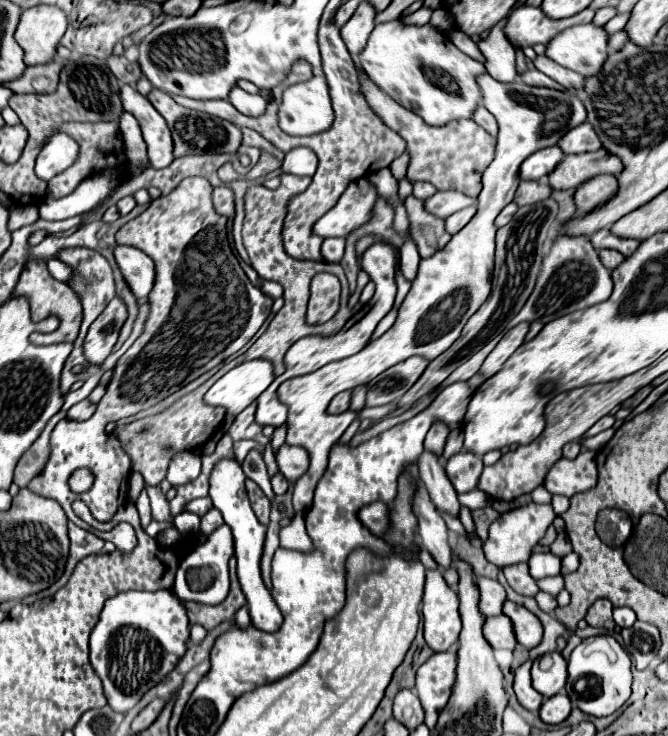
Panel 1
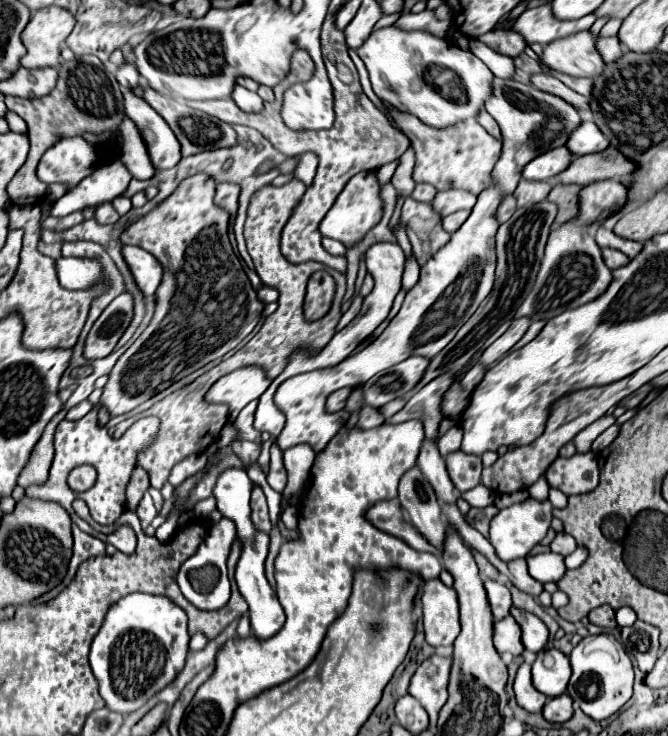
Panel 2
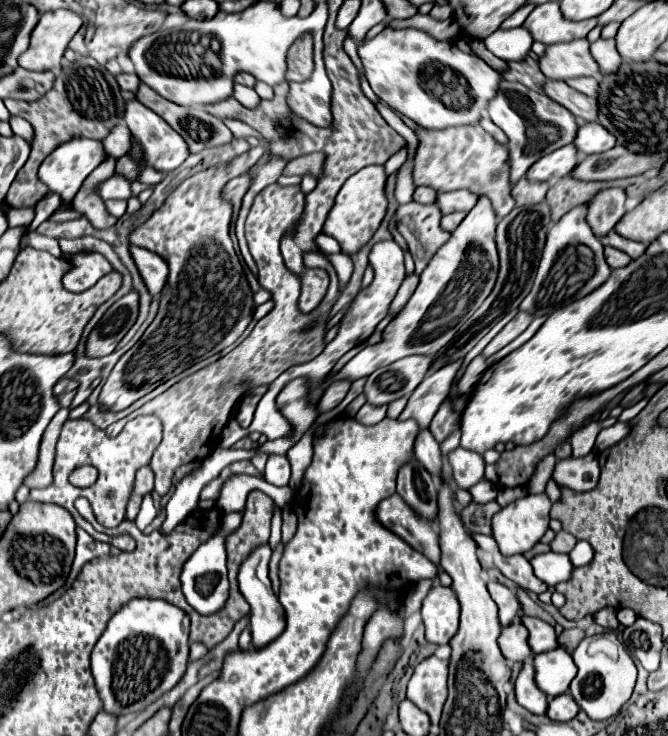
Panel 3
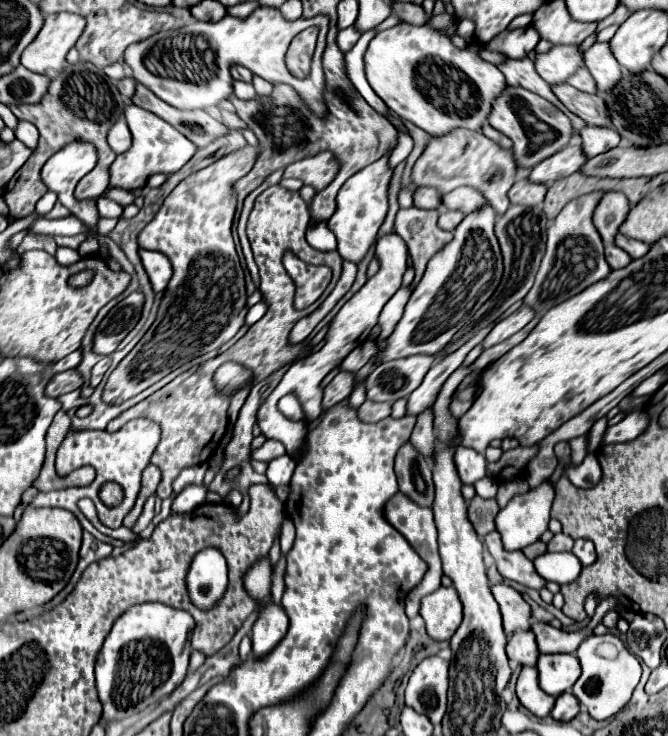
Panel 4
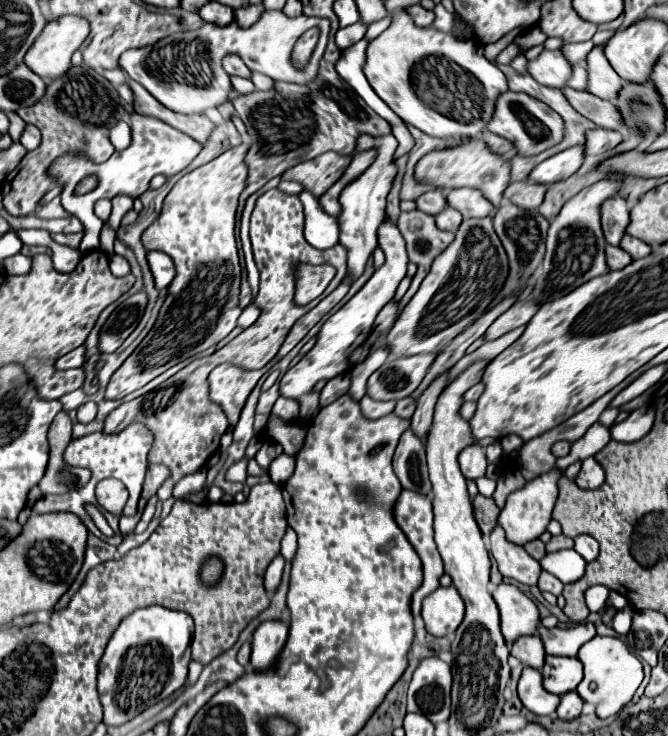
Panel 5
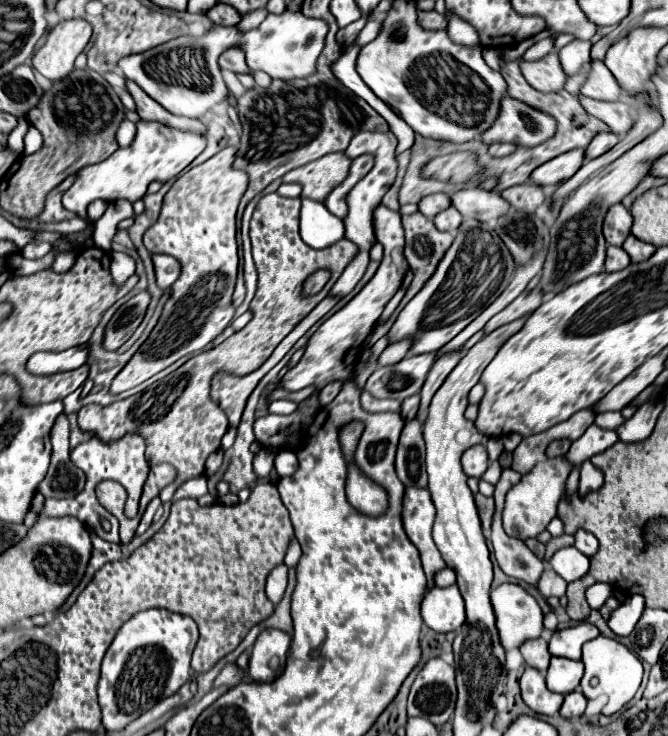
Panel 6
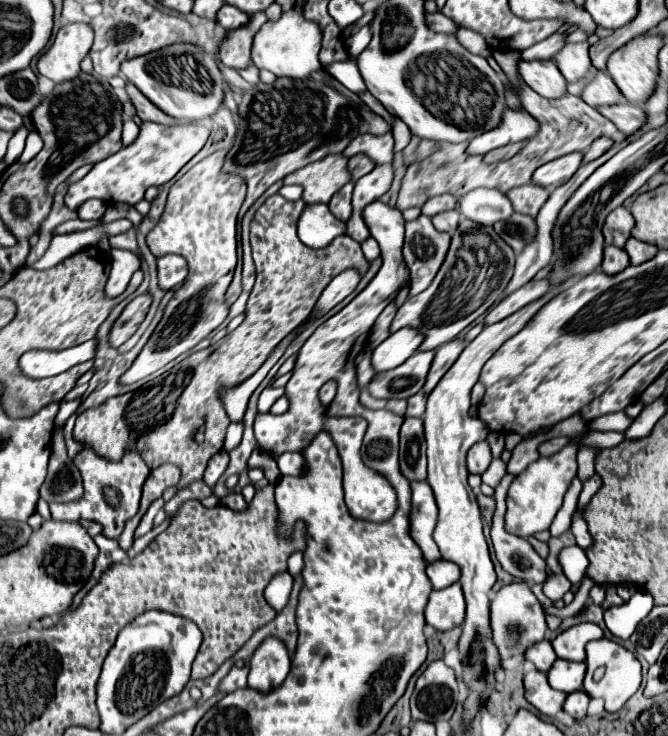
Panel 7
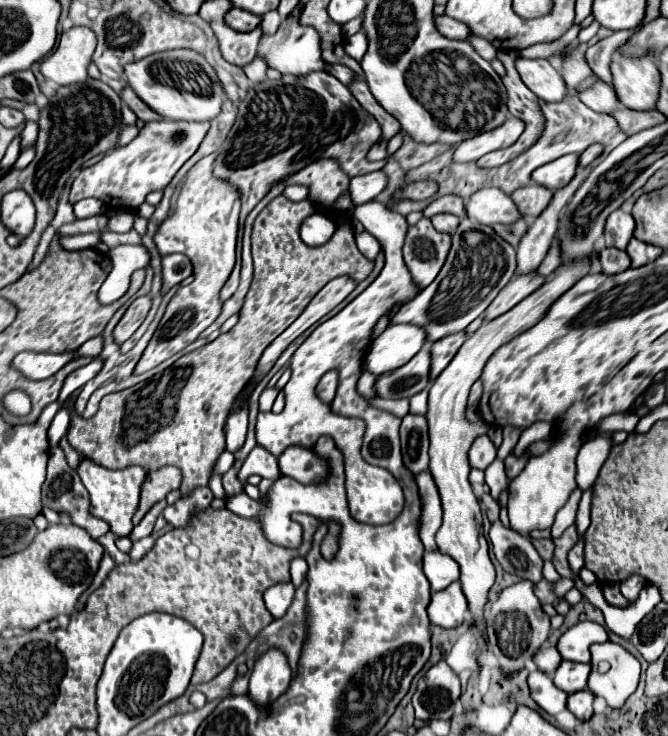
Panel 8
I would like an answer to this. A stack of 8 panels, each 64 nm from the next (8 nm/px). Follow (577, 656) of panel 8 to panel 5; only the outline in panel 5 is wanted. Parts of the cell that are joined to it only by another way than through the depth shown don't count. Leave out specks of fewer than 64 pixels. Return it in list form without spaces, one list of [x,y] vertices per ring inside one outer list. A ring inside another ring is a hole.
[[[582,622],[574,628],[544,628],[538,626],[538,636],[542,638],[546,654],[552,656],[576,656],[580,646],[596,636],[592,622]]]

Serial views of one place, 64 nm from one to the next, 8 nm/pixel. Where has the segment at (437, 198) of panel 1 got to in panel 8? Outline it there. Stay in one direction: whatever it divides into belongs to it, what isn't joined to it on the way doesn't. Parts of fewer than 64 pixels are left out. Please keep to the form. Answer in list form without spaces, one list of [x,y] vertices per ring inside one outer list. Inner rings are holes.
[[[482,188],[474,192],[468,202],[464,202],[464,210],[468,218],[486,226],[512,224],[512,220],[520,218],[520,212],[512,204],[512,198],[500,192],[500,188]]]

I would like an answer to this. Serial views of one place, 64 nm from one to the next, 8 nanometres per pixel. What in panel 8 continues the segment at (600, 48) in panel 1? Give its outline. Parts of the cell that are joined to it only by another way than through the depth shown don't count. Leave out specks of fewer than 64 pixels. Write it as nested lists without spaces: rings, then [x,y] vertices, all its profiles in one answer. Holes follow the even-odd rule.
[[[518,58],[516,70],[520,72],[520,78],[524,80],[524,84],[542,100],[558,102],[568,94],[566,82],[548,60]]]

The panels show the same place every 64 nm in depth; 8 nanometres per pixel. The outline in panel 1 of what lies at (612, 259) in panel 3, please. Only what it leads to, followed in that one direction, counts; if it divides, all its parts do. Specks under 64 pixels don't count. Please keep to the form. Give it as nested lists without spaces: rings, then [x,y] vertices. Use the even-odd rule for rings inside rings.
[[[600,250],[598,256],[600,256],[600,262],[602,262],[608,270],[616,268],[616,266],[624,260],[624,256],[622,256],[620,252],[616,252],[616,250]]]

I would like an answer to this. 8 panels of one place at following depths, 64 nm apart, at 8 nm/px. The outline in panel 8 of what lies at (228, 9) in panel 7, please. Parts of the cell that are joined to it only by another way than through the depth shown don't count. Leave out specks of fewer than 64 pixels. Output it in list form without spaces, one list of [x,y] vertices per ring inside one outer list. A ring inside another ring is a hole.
[[[230,8],[224,16],[224,22],[226,26],[230,26],[232,30],[240,30],[240,32],[248,32],[250,28],[254,28],[256,24],[262,22],[262,18],[258,16],[252,16],[250,12],[244,12],[240,8]]]

